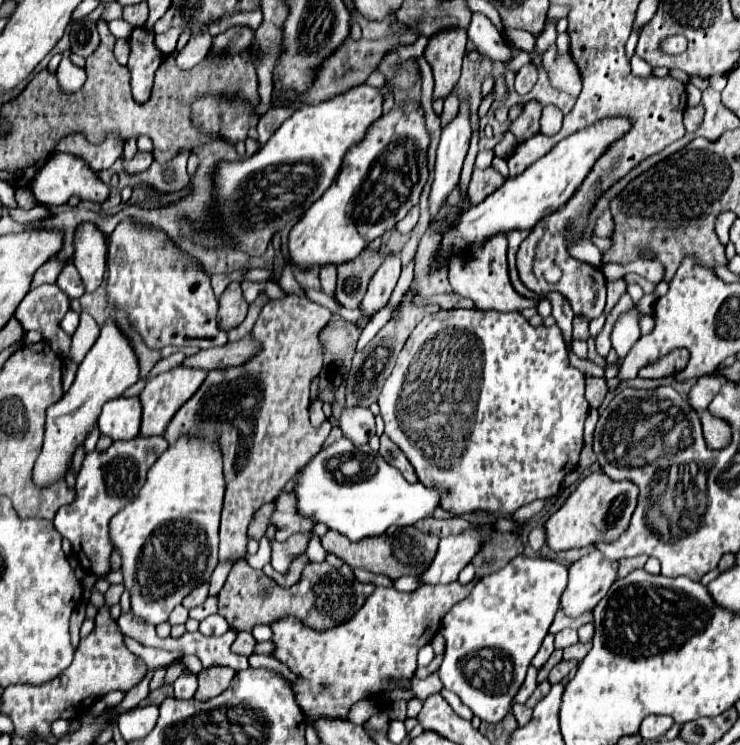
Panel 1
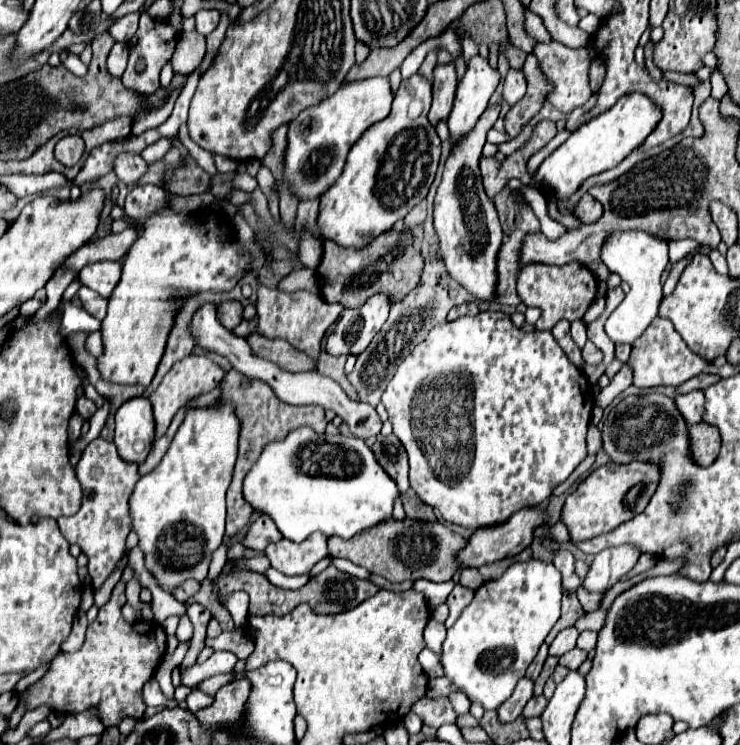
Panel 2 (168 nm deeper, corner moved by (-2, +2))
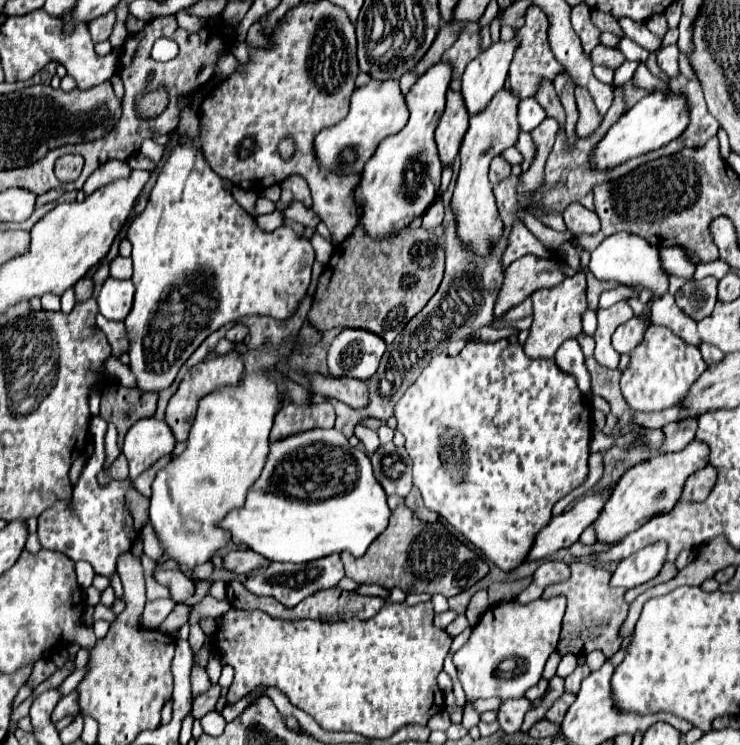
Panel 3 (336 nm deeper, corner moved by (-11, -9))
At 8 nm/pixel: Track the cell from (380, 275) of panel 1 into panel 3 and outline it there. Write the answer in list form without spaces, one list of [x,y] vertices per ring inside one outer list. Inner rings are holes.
[[[342,329],[328,351],[330,375],[370,379],[386,351],[384,339],[368,329]]]

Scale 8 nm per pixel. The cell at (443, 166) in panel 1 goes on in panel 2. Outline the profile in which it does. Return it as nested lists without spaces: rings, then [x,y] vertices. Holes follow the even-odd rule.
[[[473,56],[473,60],[467,62],[465,76],[457,84],[455,106],[447,122],[451,142],[465,136],[471,130],[471,124],[479,120],[499,84],[499,78],[499,72],[489,66],[487,58]]]

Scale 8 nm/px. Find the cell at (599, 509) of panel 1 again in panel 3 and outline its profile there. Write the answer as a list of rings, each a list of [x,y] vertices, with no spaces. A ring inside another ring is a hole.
[[[692,441],[682,451],[654,455],[648,461],[634,465],[612,487],[604,509],[592,523],[598,543],[616,543],[622,537],[626,537],[630,531],[636,531],[638,527],[648,523],[652,517],[660,513],[668,513],[678,503],[686,477],[690,477],[694,471],[702,469],[704,465],[708,465],[708,447],[704,447],[704,443],[700,441]]]

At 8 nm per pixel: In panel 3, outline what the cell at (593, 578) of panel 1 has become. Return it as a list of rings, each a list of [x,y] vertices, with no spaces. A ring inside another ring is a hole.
[[[652,543],[628,559],[620,561],[616,571],[612,573],[610,587],[622,587],[622,589],[632,589],[636,585],[642,585],[650,581],[652,577],[658,575],[666,559],[666,547],[664,543]]]

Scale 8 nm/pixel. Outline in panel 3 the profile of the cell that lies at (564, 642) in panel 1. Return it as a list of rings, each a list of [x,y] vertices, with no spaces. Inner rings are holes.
[[[566,653],[566,655],[562,657],[562,661],[560,661],[556,673],[558,673],[560,677],[566,677],[566,675],[570,675],[570,673],[576,669],[576,665],[578,665],[578,655]]]

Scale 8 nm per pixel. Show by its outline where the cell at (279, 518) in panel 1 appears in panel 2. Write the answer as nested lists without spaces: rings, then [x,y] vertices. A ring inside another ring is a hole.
[[[257,516],[257,520],[245,532],[241,544],[245,548],[251,548],[251,550],[261,552],[261,550],[267,548],[267,544],[279,542],[279,540],[281,540],[281,534],[279,534],[277,526],[267,516]]]

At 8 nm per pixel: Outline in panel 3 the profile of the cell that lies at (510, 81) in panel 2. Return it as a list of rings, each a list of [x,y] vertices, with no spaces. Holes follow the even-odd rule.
[[[530,97],[530,99],[522,99],[518,105],[518,121],[520,121],[520,129],[522,131],[532,131],[536,125],[540,125],[546,117],[546,111],[542,109],[542,105]]]

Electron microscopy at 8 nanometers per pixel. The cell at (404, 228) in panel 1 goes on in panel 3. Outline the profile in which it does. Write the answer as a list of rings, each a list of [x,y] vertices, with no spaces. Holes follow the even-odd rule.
[[[436,199],[436,203],[432,203],[432,207],[428,207],[428,211],[422,215],[422,229],[426,231],[436,229],[442,223],[442,217],[444,217],[444,207],[442,201]]]

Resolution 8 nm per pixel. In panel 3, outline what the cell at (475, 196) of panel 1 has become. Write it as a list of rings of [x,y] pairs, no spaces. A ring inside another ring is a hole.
[[[502,157],[492,159],[492,165],[490,165],[490,183],[498,185],[506,177],[510,177],[510,163],[506,163]]]

